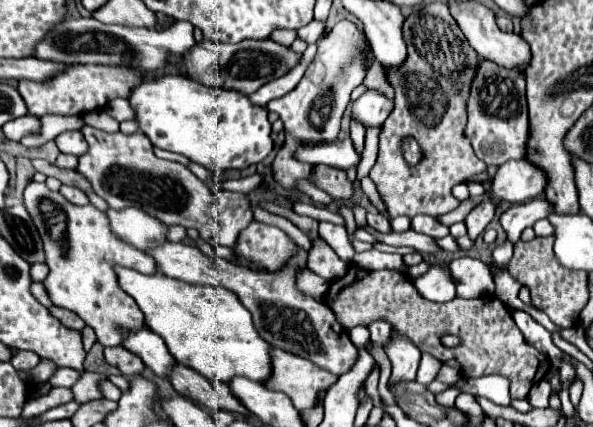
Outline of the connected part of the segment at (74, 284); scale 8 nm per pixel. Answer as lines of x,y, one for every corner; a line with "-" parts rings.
31,181
23,191
23,203
43,239
47,257
45,263
51,269
45,279
45,287
53,303
75,311
89,327
95,329
95,335
103,347
121,345
125,339
125,329
139,331
145,325
141,309
133,297
119,287
115,267
117,261
129,261
131,269
155,275
161,273
155,259
135,247
129,247
127,243
121,243
121,239
109,231
109,219
103,211
93,205
73,205
59,191
51,191
47,183

